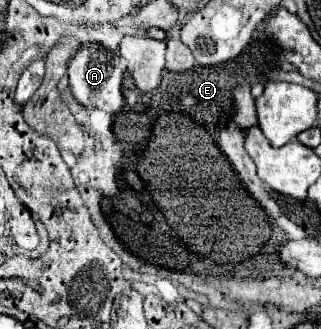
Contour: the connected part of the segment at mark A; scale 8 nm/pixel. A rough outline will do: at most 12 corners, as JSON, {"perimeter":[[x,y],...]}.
{"perimeter":[[104,46],[76,50],[68,66],[78,104],[122,110],[120,58]]}

